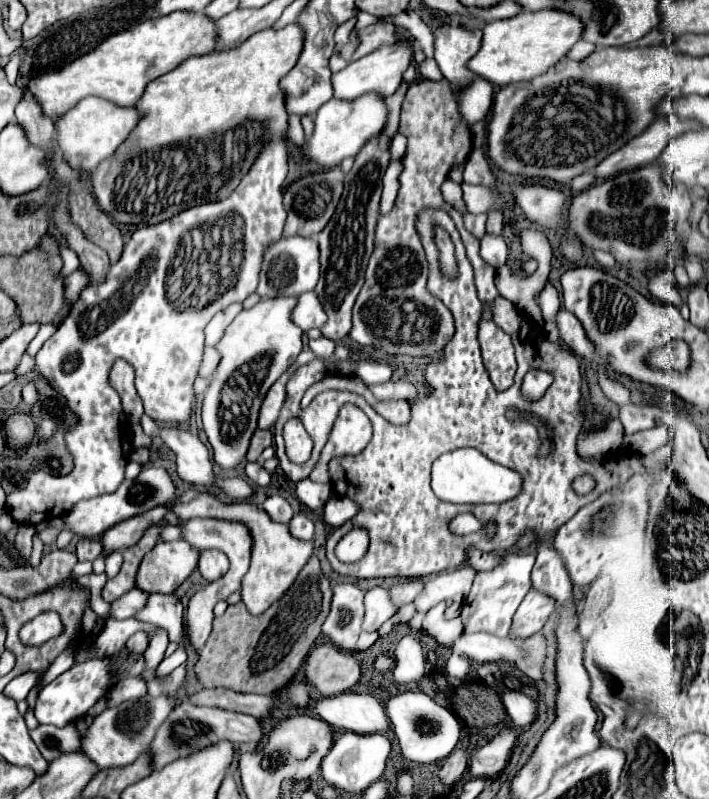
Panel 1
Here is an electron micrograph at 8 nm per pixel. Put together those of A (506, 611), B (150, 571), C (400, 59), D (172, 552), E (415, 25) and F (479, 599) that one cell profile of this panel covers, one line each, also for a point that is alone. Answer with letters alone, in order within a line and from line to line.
A F
B D
C
E

